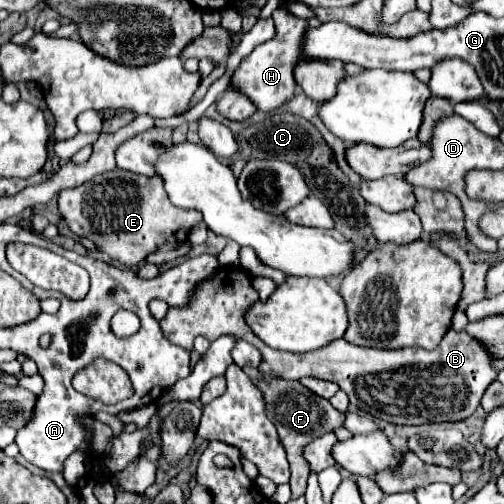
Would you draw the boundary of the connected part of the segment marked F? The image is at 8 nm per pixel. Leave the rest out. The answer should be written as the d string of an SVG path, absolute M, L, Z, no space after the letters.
M245 367L243 371L265 395L267 417L277 427L281 443L287 451L287 461L291 465L291 481L289 481L291 499L297 499L305 493L305 483L307 483L307 477L309 477L307 459L303 457L303 445L309 445L311 441L315 441L315 437L321 437L323 433L339 429L341 427L341 413L327 399L311 393L299 381L285 381L285 379L279 379L279 377L267 377L267 375L259 373L259 369L255 369L255 367Z

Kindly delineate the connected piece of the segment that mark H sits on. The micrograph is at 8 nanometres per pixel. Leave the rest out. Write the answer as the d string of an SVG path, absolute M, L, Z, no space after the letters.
M285 9L273 11L273 21L277 27L277 35L271 41L257 45L251 55L247 55L241 61L241 65L235 69L231 83L229 83L239 93L247 95L247 99L257 107L257 111L263 111L263 113L275 111L293 99L295 89L297 89L293 69L297 61L305 59L303 57L303 37L307 31L307 21L291 15Z

